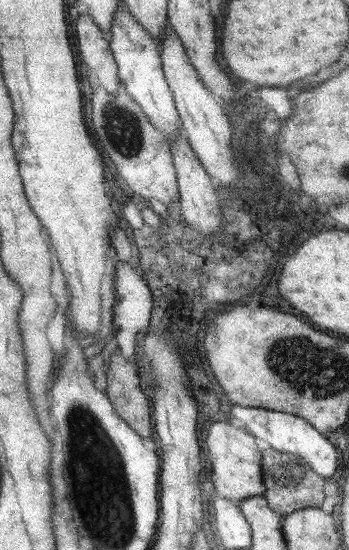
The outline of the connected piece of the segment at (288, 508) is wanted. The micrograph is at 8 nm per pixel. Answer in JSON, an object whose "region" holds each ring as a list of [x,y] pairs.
{"region":[[[262,445],[262,472],[266,485],[264,492],[272,510],[280,512],[283,516],[310,506],[322,506],[324,502],[325,479],[316,474],[305,459],[296,454],[284,453]]]}

